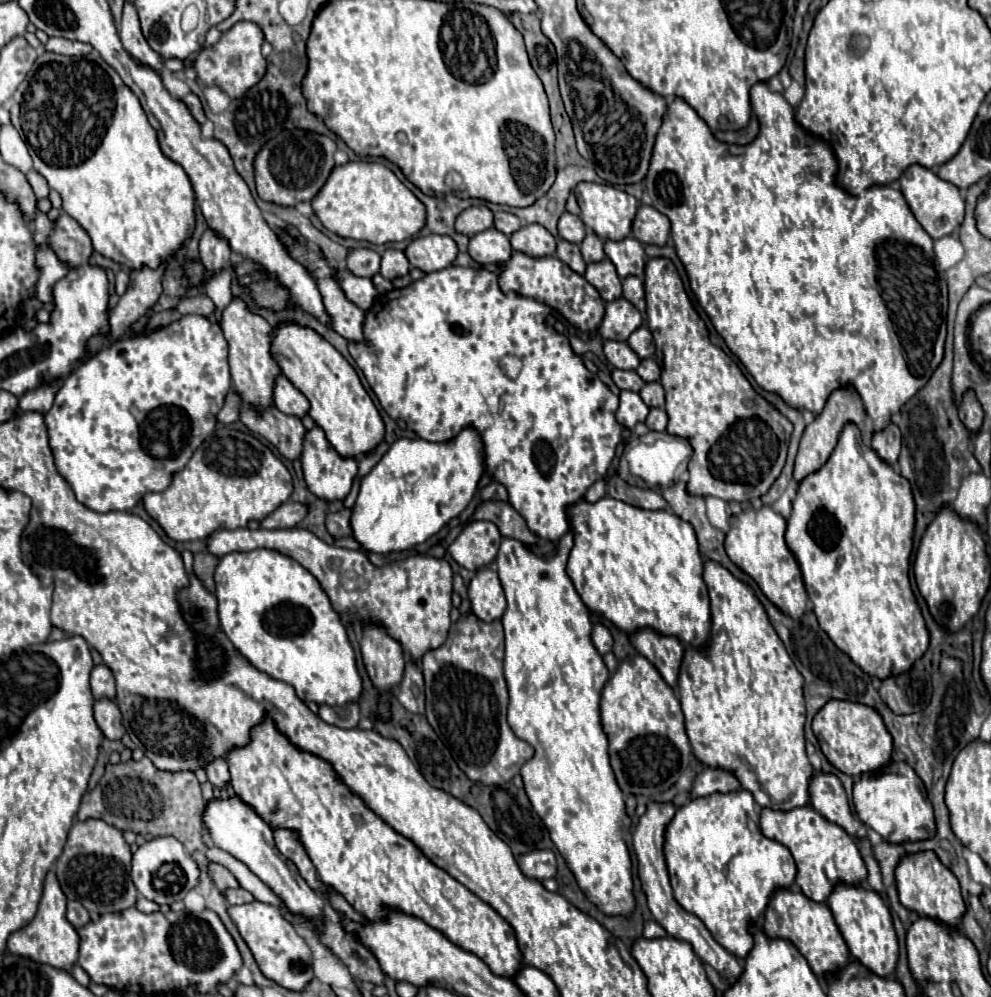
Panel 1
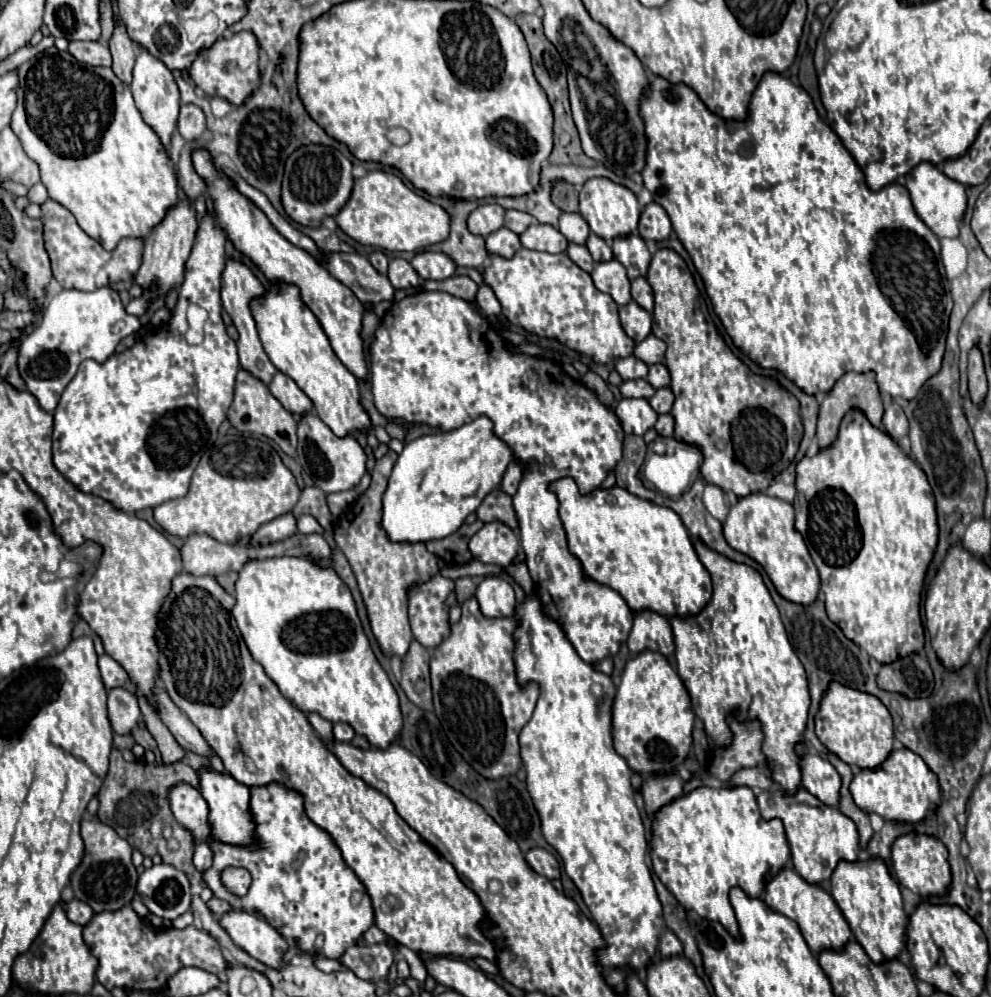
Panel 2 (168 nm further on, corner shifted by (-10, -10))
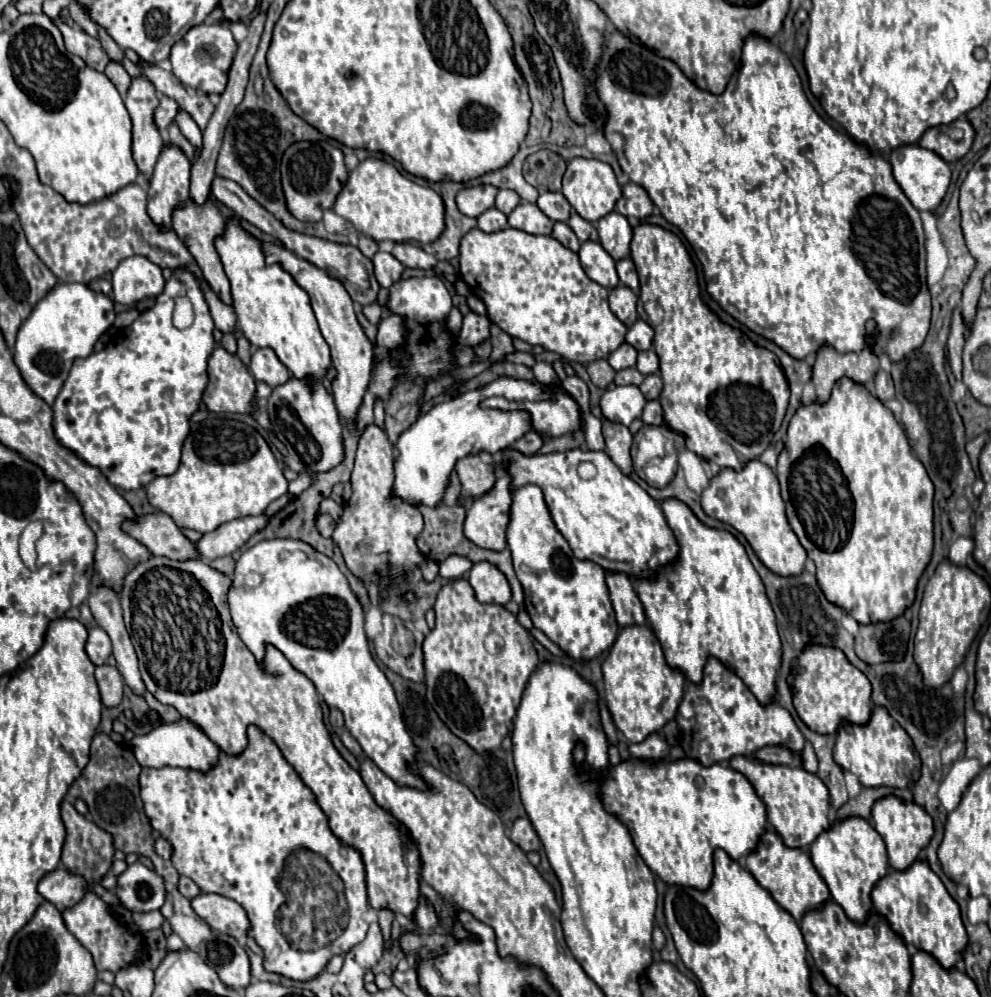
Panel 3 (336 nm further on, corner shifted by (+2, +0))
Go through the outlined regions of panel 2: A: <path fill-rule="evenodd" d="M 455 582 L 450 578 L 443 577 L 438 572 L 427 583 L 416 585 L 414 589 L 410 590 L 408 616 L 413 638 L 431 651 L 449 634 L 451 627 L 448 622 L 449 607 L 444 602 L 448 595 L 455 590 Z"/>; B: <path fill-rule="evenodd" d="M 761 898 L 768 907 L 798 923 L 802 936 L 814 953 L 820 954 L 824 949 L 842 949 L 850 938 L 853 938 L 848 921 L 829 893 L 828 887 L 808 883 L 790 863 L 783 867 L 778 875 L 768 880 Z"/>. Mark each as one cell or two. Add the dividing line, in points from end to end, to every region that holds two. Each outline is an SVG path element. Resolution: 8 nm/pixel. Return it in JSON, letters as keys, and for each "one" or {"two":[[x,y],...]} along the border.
{"A":"one","B":"one"}

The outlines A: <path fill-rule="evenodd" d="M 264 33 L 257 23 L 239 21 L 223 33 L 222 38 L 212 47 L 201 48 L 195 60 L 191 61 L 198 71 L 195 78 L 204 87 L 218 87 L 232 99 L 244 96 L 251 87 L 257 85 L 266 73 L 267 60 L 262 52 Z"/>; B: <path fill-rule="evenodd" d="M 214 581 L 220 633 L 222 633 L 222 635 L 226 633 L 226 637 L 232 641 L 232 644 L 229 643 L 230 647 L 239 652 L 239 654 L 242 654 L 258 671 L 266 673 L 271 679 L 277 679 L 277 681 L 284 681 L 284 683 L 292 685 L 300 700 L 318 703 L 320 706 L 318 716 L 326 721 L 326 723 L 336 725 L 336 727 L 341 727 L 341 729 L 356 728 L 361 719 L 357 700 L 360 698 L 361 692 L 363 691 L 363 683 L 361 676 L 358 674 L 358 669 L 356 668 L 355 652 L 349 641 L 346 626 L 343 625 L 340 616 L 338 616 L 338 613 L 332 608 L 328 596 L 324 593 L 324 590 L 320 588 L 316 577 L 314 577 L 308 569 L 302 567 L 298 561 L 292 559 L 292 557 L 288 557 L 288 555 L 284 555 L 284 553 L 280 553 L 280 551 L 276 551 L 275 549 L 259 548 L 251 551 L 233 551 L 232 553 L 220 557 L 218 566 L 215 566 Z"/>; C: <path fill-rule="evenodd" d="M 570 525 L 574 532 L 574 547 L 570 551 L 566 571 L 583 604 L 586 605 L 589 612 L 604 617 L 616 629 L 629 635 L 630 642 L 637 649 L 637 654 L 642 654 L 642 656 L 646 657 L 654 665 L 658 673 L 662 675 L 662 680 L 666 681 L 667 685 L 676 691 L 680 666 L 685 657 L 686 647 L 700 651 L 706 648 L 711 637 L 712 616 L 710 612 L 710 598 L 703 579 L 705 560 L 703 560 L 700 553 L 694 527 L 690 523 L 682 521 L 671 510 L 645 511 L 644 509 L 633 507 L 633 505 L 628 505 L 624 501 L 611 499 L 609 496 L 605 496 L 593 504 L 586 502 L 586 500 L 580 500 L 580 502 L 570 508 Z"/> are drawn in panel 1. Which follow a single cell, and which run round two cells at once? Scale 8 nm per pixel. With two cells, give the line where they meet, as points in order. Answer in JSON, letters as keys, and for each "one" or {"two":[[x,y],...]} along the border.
{"A":"one","B":{"two":[[356,702],[352,700],[340,705],[326,703],[319,705]]},"C":{"two":[[629,636],[641,630],[650,630],[657,635],[673,636],[686,646]]}}

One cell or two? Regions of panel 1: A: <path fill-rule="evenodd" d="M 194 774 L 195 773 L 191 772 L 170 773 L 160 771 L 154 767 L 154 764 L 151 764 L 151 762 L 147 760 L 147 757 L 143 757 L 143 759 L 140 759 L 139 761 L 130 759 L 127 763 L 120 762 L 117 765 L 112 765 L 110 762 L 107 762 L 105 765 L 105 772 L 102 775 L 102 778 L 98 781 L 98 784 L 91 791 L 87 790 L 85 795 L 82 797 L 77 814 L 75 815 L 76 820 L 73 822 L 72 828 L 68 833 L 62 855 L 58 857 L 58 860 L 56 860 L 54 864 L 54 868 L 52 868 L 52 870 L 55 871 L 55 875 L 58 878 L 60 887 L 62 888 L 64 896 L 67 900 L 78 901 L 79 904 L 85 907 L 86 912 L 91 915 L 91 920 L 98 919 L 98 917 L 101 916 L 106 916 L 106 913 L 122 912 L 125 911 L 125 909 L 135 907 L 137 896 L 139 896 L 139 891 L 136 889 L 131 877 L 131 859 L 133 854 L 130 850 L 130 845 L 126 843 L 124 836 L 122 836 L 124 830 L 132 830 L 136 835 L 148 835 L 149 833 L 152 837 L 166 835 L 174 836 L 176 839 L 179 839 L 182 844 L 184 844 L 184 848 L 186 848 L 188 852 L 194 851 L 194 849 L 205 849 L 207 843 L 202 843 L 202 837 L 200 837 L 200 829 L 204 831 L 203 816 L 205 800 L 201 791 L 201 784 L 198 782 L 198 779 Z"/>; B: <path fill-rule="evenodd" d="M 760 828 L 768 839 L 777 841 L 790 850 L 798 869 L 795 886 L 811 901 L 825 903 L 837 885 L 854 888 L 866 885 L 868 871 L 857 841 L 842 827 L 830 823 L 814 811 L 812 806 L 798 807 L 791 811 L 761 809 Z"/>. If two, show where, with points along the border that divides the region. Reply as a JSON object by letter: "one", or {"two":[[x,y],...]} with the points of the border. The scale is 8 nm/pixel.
{"A":{"two":[[76,820],[101,819],[122,831]]},"B":"one"}

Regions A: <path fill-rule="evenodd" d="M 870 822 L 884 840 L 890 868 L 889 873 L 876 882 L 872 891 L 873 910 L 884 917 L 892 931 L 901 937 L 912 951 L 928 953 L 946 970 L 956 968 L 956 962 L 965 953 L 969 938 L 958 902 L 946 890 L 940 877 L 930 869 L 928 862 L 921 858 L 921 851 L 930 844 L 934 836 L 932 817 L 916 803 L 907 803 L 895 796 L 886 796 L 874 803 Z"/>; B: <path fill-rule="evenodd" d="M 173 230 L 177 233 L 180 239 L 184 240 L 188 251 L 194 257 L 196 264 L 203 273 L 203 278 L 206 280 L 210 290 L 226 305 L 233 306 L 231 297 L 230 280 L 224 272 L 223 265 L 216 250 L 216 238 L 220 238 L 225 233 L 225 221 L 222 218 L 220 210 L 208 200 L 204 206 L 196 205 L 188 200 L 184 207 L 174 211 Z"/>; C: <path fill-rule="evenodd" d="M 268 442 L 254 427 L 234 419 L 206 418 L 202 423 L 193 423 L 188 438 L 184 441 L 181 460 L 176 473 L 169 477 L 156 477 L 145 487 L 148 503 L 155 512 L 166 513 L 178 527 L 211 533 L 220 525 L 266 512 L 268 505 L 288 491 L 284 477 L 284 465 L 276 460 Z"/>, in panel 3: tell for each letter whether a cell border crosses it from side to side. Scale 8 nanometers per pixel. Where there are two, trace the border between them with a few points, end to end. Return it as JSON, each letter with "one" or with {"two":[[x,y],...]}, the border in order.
{"A":{"two":[[921,859],[915,860],[904,870],[890,869]]},"B":"one","C":"one"}

